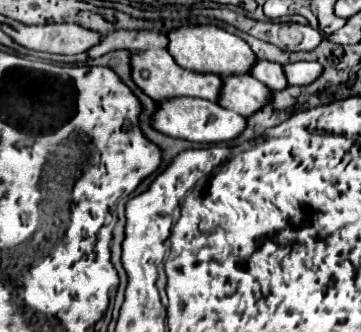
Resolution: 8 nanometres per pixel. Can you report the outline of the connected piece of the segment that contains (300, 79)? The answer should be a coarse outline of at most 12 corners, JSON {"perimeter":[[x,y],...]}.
{"perimeter":[[318,62],[284,66],[290,86],[308,86],[322,74]]}

